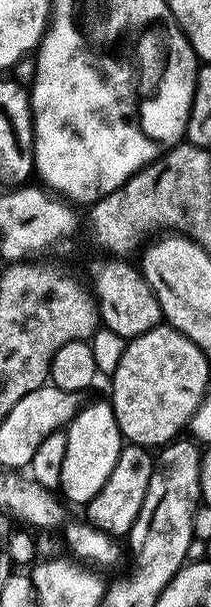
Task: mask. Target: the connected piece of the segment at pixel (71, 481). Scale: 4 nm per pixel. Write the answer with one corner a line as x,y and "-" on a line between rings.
105,402
88,407
69,422
65,431
67,453
63,456
59,491
70,504
73,502
88,505
97,496
99,489
107,485
107,477
111,477
111,469
115,469
115,461
119,461
119,453
123,446
123,436
112,406

